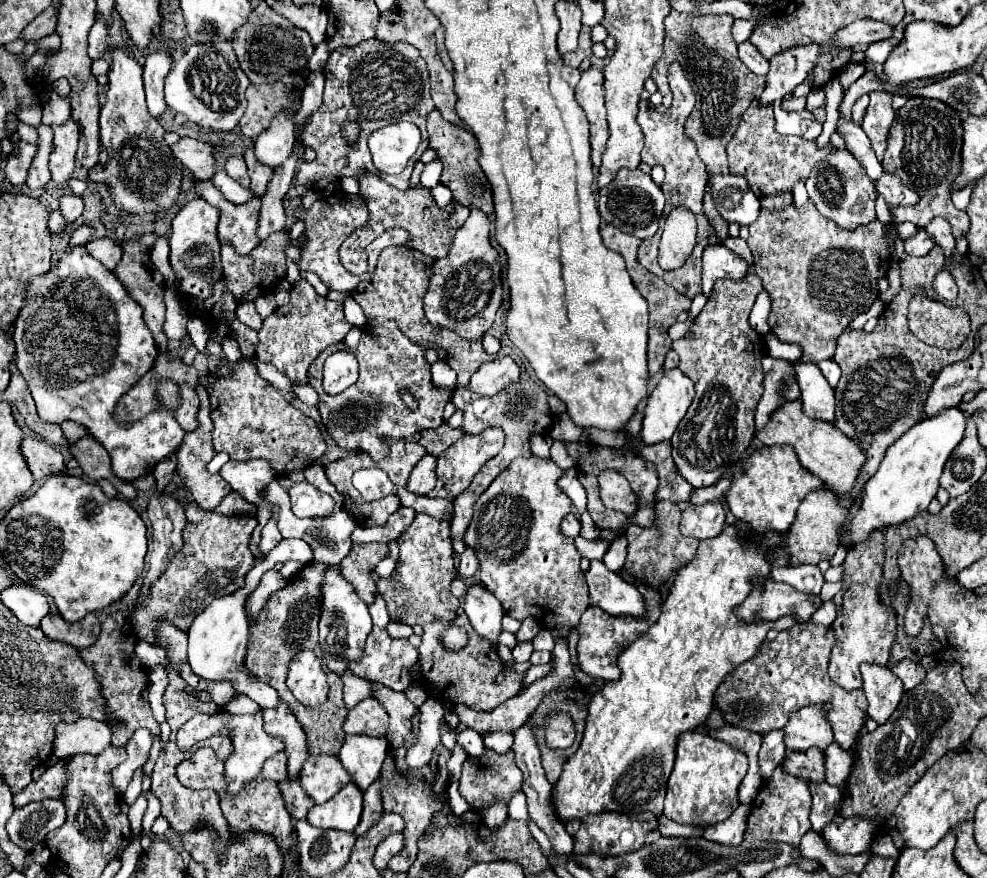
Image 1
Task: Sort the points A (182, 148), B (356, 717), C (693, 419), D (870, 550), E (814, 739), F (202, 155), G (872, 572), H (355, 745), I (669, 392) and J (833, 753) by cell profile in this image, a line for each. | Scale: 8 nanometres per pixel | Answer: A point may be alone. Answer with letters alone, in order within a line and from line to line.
A F
B
C
D G
E
H
I
J

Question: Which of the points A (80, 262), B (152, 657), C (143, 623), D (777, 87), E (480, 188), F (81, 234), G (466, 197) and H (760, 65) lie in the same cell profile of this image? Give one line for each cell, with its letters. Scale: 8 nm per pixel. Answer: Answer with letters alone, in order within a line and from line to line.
A
B
C
D
E G
F
H

